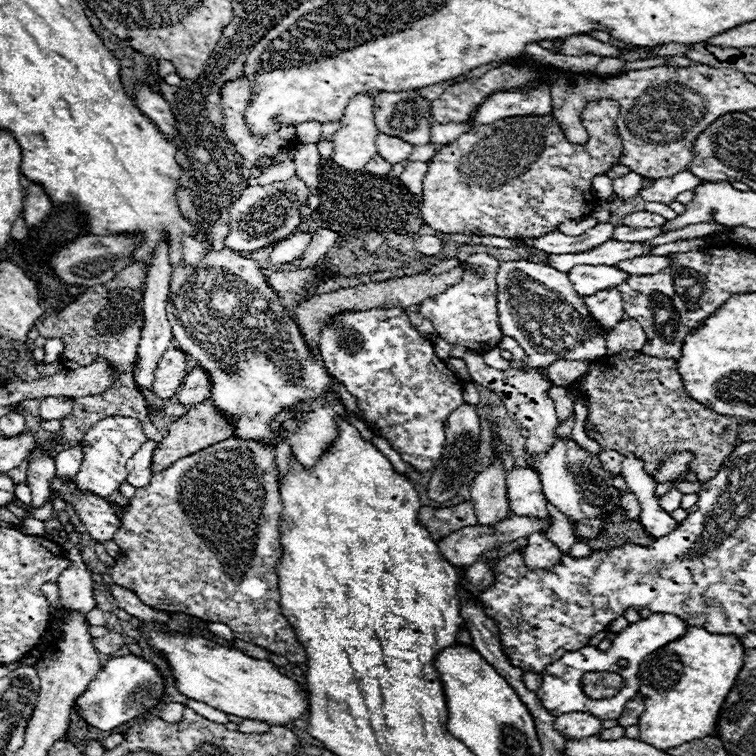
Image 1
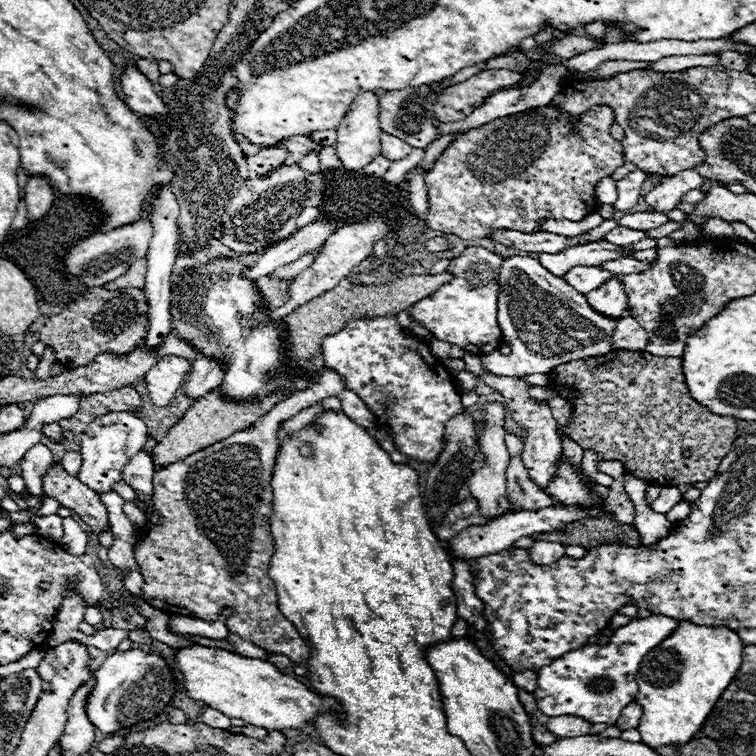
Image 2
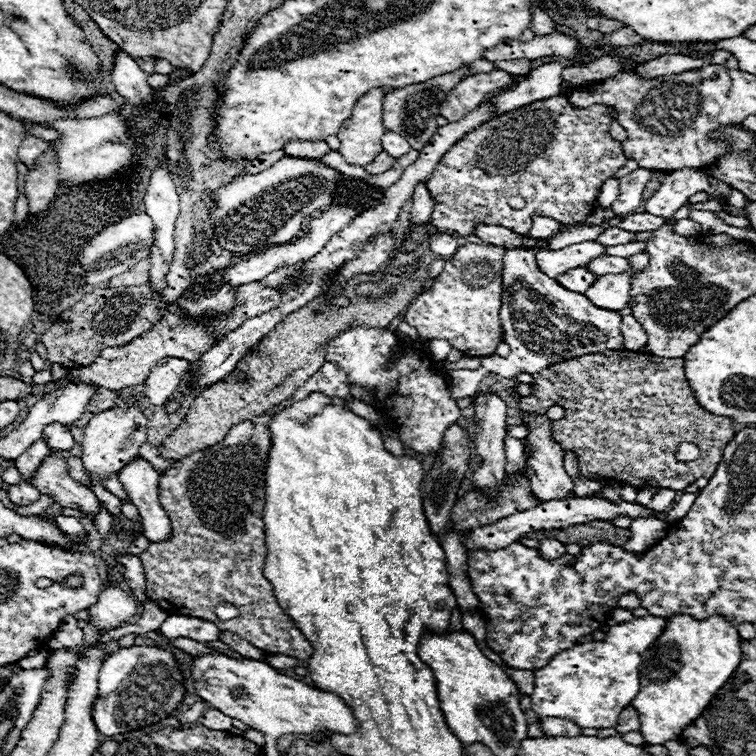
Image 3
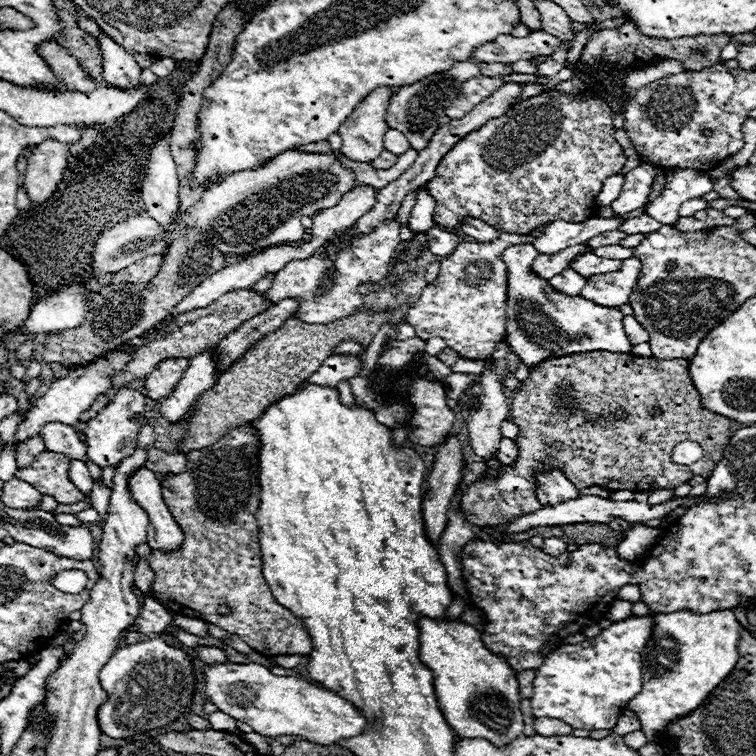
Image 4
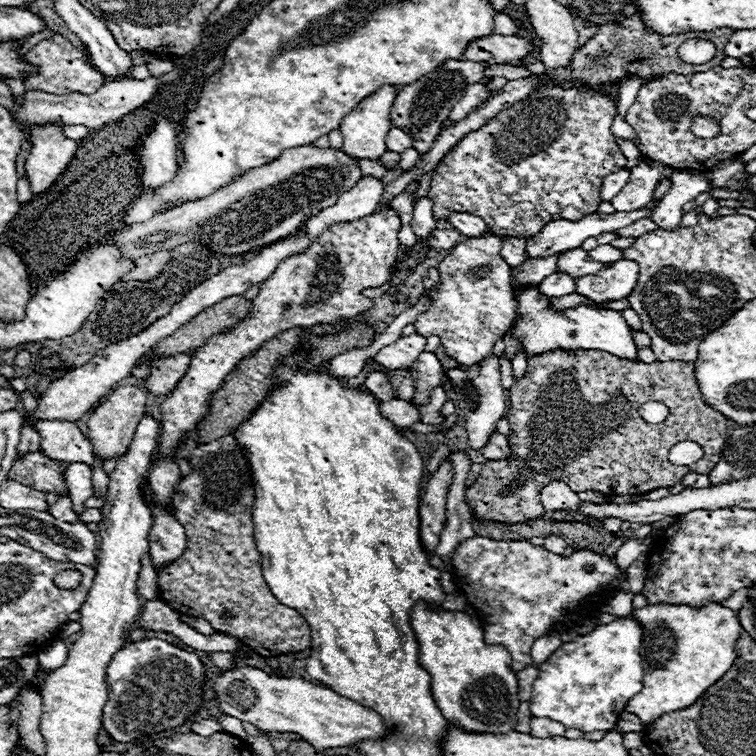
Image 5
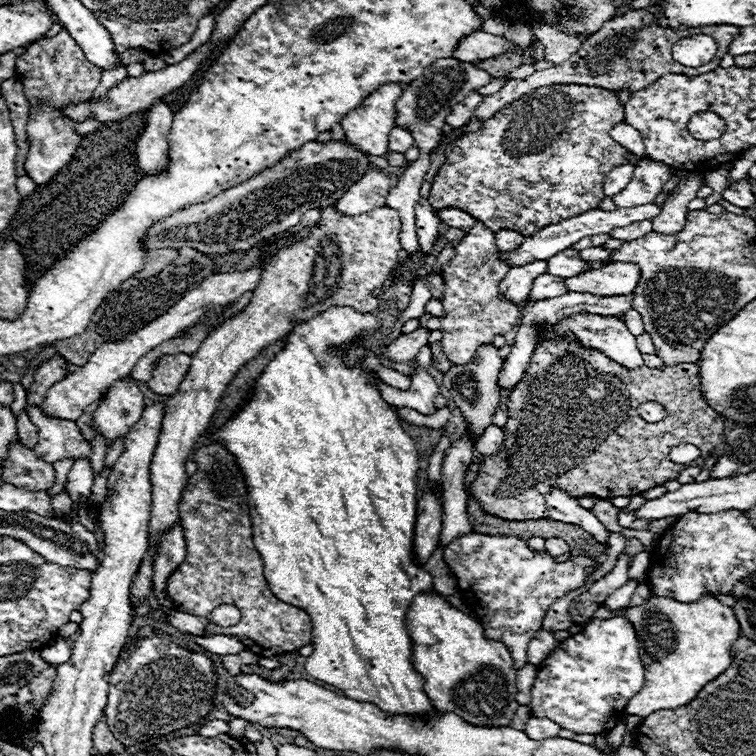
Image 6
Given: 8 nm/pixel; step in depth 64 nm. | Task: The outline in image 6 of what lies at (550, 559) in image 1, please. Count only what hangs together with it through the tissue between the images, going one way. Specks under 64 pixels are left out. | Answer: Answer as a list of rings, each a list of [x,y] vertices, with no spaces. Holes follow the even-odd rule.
[[[550,538],[546,540],[546,552],[552,556],[562,556],[568,552],[568,544],[562,538]]]

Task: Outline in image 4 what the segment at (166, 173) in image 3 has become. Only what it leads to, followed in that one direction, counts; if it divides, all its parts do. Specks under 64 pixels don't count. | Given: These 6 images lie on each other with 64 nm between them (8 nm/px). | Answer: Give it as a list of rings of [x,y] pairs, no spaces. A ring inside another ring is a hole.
[[[170,132],[160,136],[152,144],[150,154],[148,154],[146,160],[148,160],[148,172],[146,172],[146,178],[142,182],[144,206],[146,206],[146,212],[152,218],[158,218],[158,222],[162,222],[162,228],[166,228],[168,220],[170,220],[170,214],[174,210],[178,210],[178,206],[180,206],[180,200],[178,200],[178,174],[176,174],[176,164],[174,164],[172,154],[170,154]]]

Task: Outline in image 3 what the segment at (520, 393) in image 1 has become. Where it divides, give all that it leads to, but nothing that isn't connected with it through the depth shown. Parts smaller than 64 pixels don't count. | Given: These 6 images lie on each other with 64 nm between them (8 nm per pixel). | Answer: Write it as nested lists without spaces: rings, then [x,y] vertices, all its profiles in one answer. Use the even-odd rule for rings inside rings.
[[[542,414],[528,416],[526,428],[528,428],[526,444],[528,444],[530,452],[532,452],[526,466],[528,466],[528,478],[530,478],[530,484],[532,484],[532,492],[536,494],[536,498],[540,498],[542,502],[550,502],[550,500],[574,496],[574,482],[566,474],[566,470],[562,466],[562,450],[550,438],[550,420],[546,416],[542,416]]]

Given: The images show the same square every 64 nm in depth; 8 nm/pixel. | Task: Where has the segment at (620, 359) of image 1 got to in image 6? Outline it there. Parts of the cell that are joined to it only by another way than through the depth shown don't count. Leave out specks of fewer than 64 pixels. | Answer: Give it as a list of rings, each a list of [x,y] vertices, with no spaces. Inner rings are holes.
[[[568,332],[564,338],[556,338],[554,342],[542,342],[532,358],[530,358],[530,366],[526,368],[522,380],[510,390],[508,394],[508,418],[512,422],[506,422],[504,426],[504,444],[496,454],[490,454],[482,460],[480,470],[478,470],[478,478],[470,484],[470,494],[474,494],[474,498],[480,502],[480,506],[488,512],[488,514],[498,514],[498,518],[506,518],[506,520],[538,520],[538,518],[550,518],[548,510],[546,510],[546,494],[550,494],[552,488],[560,488],[564,490],[568,496],[580,498],[580,496],[594,496],[594,498],[616,498],[616,496],[636,496],[648,488],[654,488],[658,484],[664,484],[666,480],[678,478],[678,472],[682,472],[686,466],[684,464],[676,464],[670,460],[670,450],[672,446],[678,446],[682,442],[692,442],[694,446],[700,448],[702,456],[696,460],[696,464],[704,464],[706,456],[710,450],[716,450],[718,444],[722,444],[724,440],[724,422],[722,416],[706,404],[704,394],[702,394],[702,384],[700,384],[700,368],[698,364],[678,364],[678,366],[662,365],[660,368],[649,368],[642,366],[634,370],[624,370],[622,366],[618,366],[616,362],[610,362],[610,358],[606,358],[602,352],[594,350],[594,348],[586,348],[582,346],[576,336],[572,332]],[[644,402],[658,402],[666,408],[666,418],[660,422],[646,422],[640,414],[638,414],[638,406]]]

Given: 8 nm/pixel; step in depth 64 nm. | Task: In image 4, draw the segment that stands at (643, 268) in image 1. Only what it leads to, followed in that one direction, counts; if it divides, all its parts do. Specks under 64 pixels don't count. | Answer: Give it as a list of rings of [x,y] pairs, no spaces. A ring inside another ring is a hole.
[[[584,252],[578,258],[574,258],[570,262],[570,270],[582,274],[582,276],[596,276],[596,274],[606,274],[610,270],[618,270],[620,268],[620,260],[606,260],[606,258],[598,258],[592,252]]]

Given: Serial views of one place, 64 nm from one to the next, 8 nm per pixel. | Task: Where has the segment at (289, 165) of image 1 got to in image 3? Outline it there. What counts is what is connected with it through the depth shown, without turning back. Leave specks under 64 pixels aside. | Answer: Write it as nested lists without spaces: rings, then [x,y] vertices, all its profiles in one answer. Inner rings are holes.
[[[324,140],[322,142],[288,142],[284,146],[284,152],[300,158],[322,158],[324,154],[330,152],[330,146]]]

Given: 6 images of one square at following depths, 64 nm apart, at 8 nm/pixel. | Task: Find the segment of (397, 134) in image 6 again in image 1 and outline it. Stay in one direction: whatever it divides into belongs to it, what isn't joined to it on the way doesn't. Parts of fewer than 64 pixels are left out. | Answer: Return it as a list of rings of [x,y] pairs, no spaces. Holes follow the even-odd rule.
[[[378,134],[376,146],[378,146],[378,154],[386,158],[386,162],[390,164],[398,164],[412,154],[412,146],[408,142],[396,136],[388,136],[388,134]]]

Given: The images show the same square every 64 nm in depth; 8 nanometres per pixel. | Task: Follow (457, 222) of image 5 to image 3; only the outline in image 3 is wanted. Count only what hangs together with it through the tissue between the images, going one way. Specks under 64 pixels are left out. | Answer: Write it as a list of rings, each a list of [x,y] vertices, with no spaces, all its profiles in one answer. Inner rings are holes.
[[[480,224],[474,228],[474,236],[488,242],[488,244],[502,244],[506,248],[514,246],[534,246],[540,248],[542,240],[522,240],[520,234],[514,234],[502,226],[490,226],[490,224]]]

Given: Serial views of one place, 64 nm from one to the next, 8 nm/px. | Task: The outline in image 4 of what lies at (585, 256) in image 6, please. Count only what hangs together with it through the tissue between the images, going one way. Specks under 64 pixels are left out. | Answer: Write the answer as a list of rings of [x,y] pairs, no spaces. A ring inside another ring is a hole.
[[[602,246],[598,250],[594,250],[596,256],[600,258],[612,258],[612,260],[624,260],[628,256],[632,256],[632,248],[622,248],[622,246]]]

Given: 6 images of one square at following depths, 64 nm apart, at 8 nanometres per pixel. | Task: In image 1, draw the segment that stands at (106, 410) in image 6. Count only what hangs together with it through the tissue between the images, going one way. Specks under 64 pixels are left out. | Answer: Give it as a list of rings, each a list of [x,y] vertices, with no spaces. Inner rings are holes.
[[[112,416],[96,422],[86,436],[82,438],[82,452],[84,460],[80,472],[76,474],[76,486],[80,490],[98,494],[100,498],[108,498],[124,480],[126,480],[126,462],[140,450],[146,442],[144,428],[136,418],[130,416]]]

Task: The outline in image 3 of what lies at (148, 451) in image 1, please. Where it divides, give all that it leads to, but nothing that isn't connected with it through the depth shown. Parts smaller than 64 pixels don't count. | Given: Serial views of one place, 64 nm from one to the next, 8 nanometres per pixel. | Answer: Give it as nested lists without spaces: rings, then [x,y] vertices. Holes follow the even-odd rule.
[[[138,458],[126,464],[118,478],[128,492],[128,500],[140,510],[140,516],[144,518],[144,536],[150,542],[168,540],[172,536],[172,526],[158,500],[160,474],[144,458]]]

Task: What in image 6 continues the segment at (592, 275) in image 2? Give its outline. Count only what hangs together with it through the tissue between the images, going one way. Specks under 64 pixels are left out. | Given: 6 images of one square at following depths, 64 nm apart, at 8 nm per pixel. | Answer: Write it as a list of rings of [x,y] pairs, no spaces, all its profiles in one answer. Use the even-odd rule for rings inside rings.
[[[540,274],[538,278],[534,278],[532,290],[528,294],[530,300],[542,300],[542,298],[556,298],[558,294],[566,294],[566,286],[562,282],[562,278],[558,276],[550,276],[550,274]]]

